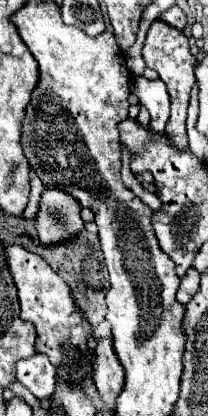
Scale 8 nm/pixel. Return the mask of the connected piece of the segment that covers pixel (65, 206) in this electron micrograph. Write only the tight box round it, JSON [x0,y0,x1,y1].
[34,188,84,246]

